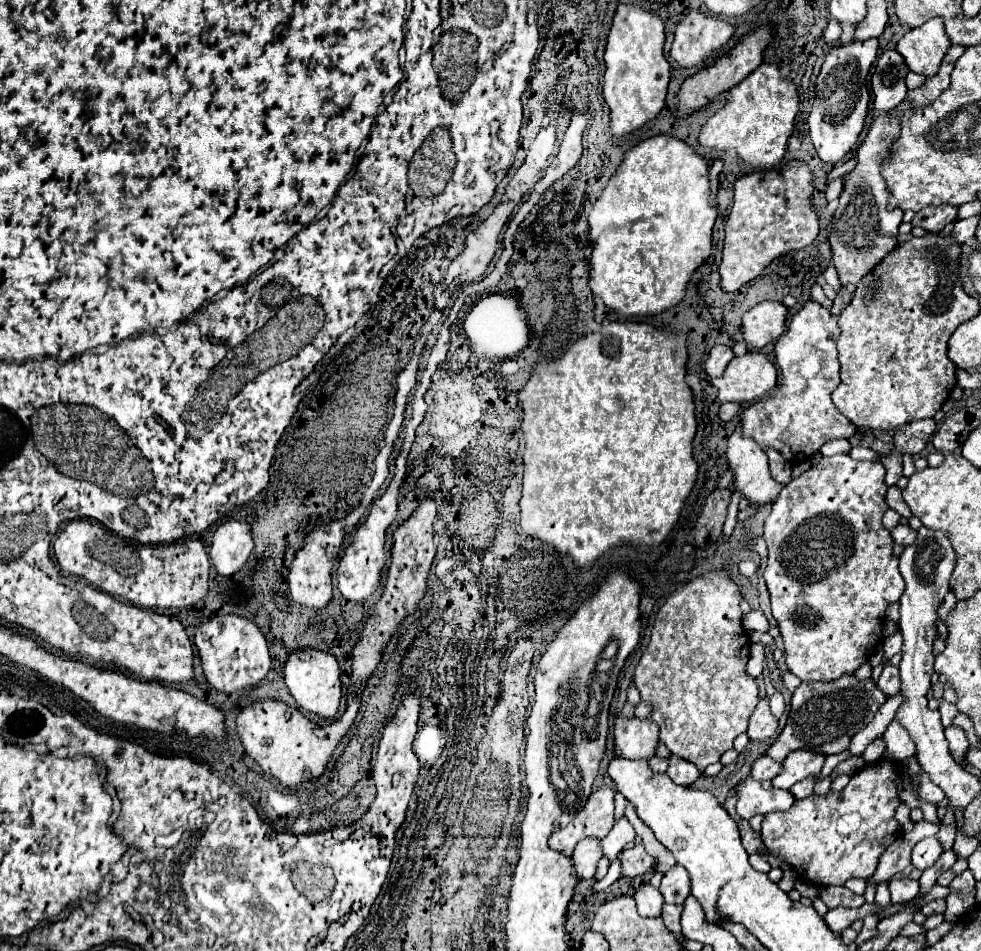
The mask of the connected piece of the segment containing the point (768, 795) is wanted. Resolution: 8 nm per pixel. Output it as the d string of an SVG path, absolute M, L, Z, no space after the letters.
M751 776L741 780L737 786L737 814L745 820L755 814L785 812L795 802L795 796L789 790L779 790L771 782L757 782Z

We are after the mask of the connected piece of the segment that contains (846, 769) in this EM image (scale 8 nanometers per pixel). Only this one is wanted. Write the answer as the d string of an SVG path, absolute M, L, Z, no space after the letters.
M852 756L851 758L841 762L832 770L831 777L835 779L842 774L852 775L855 772L858 772L866 765L864 759L862 758L862 756Z

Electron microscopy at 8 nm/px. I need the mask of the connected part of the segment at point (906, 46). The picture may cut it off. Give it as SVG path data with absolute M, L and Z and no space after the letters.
M931 18L923 26L909 30L897 42L897 52L905 58L911 72L923 76L935 76L949 46L951 40L945 34L943 20Z

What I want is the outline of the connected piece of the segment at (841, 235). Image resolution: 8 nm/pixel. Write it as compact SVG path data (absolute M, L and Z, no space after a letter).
M877 116L871 124L871 130L865 142L855 152L857 166L845 178L845 190L839 198L837 212L831 220L829 244L833 250L833 266L839 272L839 280L843 286L859 284L859 280L871 272L893 248L897 248L897 228L901 224L903 212L899 208L887 212L885 204L889 200L889 190L885 180L879 176L879 166L887 158L889 146L897 140L901 132L899 116Z

